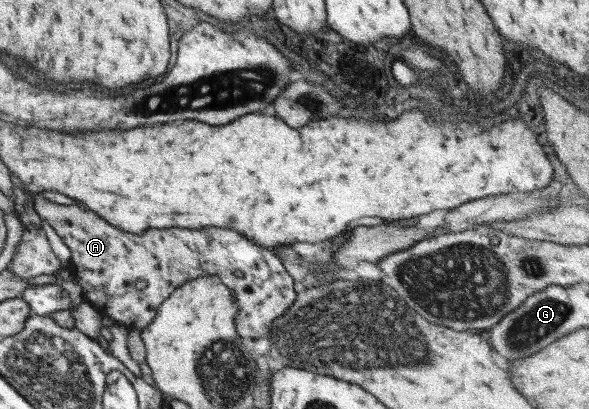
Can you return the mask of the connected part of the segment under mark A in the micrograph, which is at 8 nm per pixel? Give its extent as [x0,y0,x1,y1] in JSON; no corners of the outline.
[34,193,297,340]

